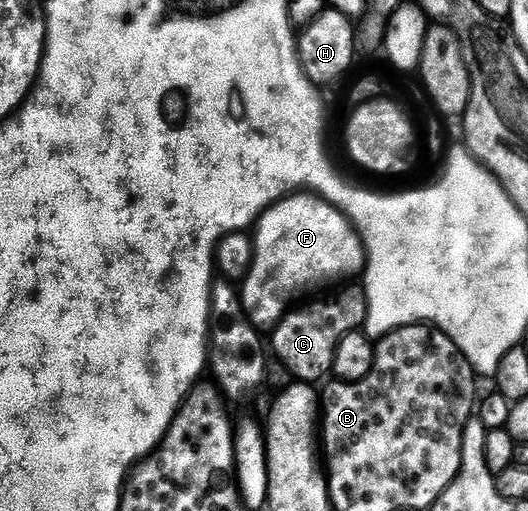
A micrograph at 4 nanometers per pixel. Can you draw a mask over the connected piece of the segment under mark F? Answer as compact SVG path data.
M293 192L288 198L281 199L269 207L255 223L251 234L253 257L248 273L239 286L241 308L250 322L258 328L272 327L281 321L287 308L294 305L293 298L308 286L321 286L324 282L337 282L340 278L360 275L365 268L365 245L354 230L352 222L324 198L311 192Z

